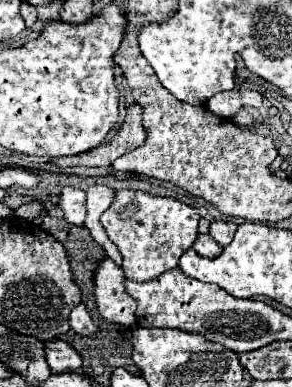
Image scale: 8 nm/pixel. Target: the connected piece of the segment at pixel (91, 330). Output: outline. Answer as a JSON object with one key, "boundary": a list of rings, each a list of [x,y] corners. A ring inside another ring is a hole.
{"boundary":[[[78,304],[72,312],[70,312],[70,326],[74,332],[78,334],[86,334],[86,336],[94,336],[98,334],[98,326],[94,324],[88,308],[84,304]]]}

